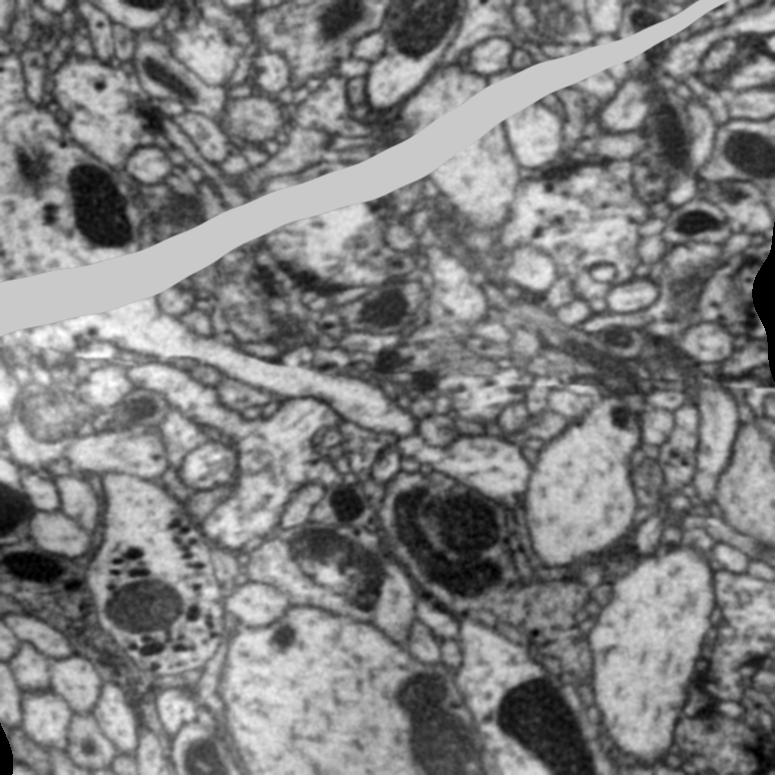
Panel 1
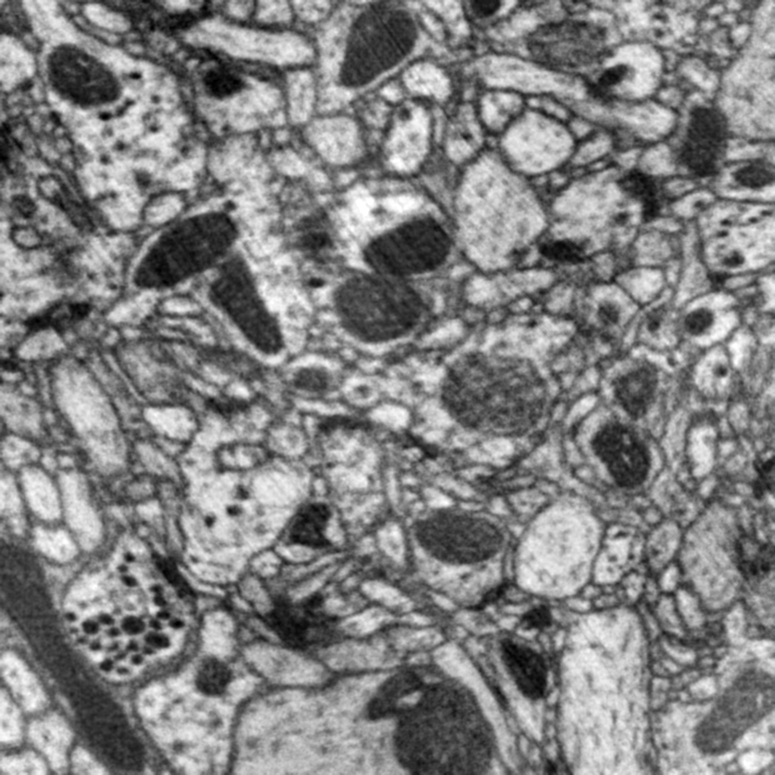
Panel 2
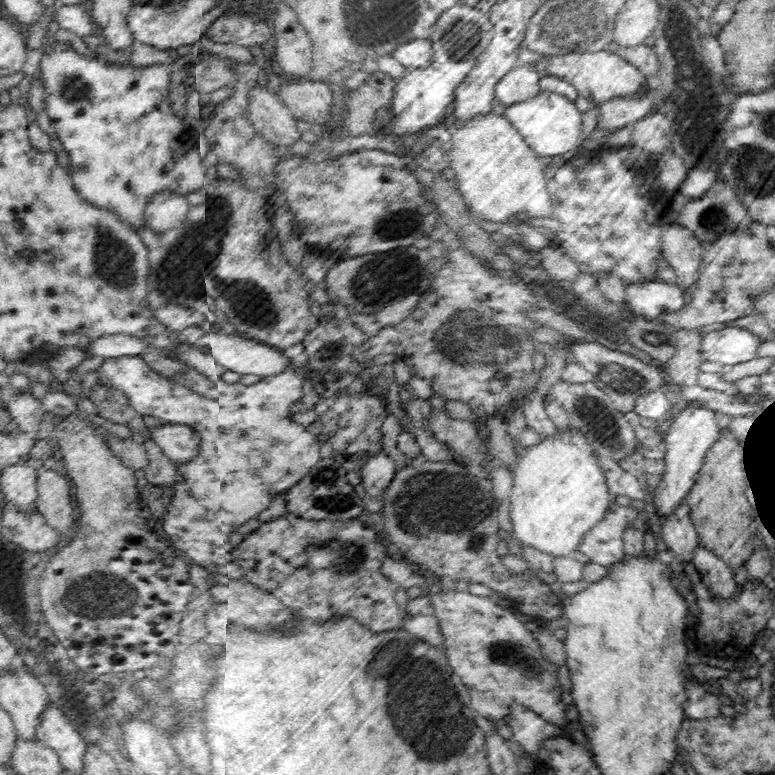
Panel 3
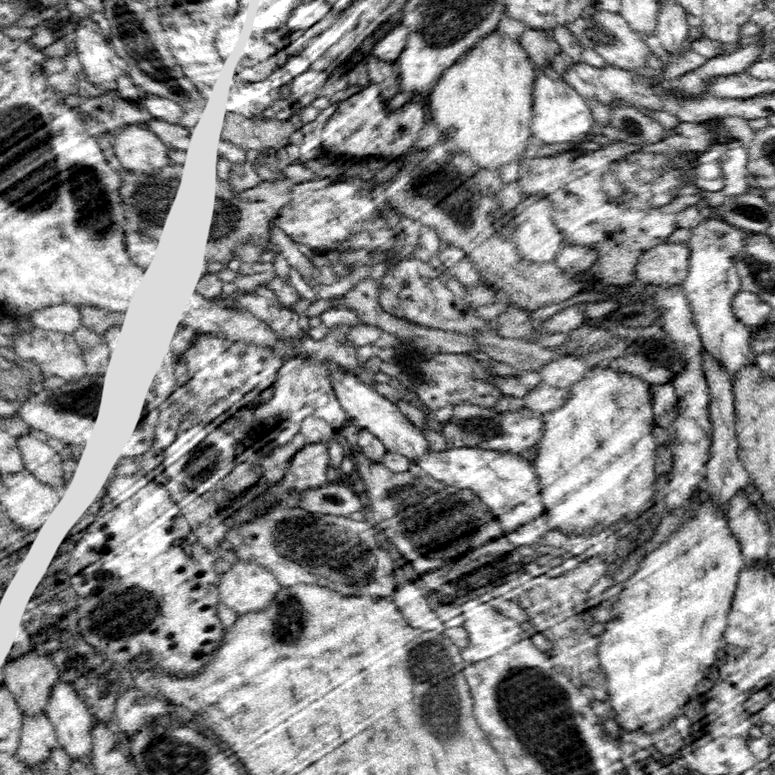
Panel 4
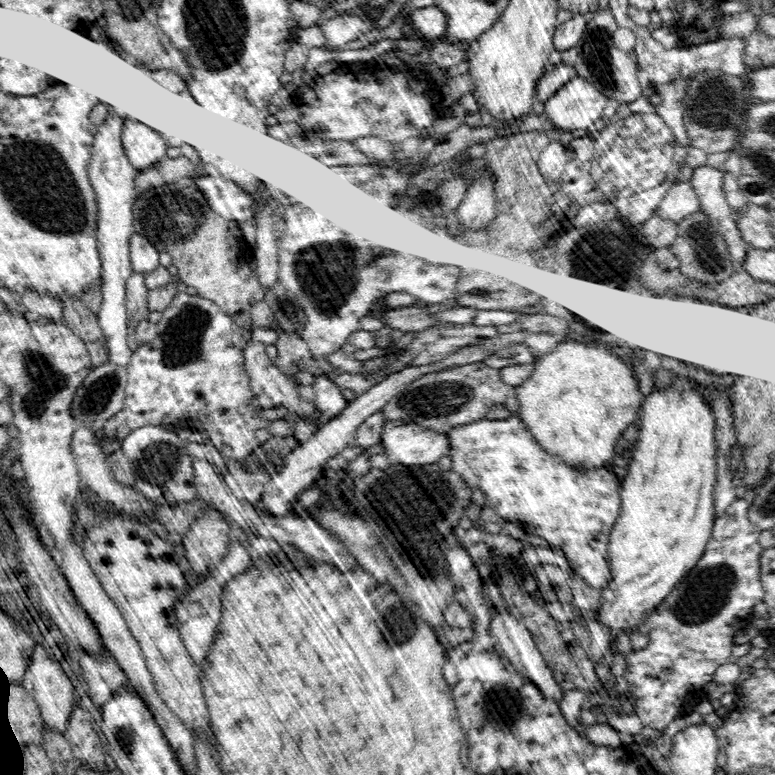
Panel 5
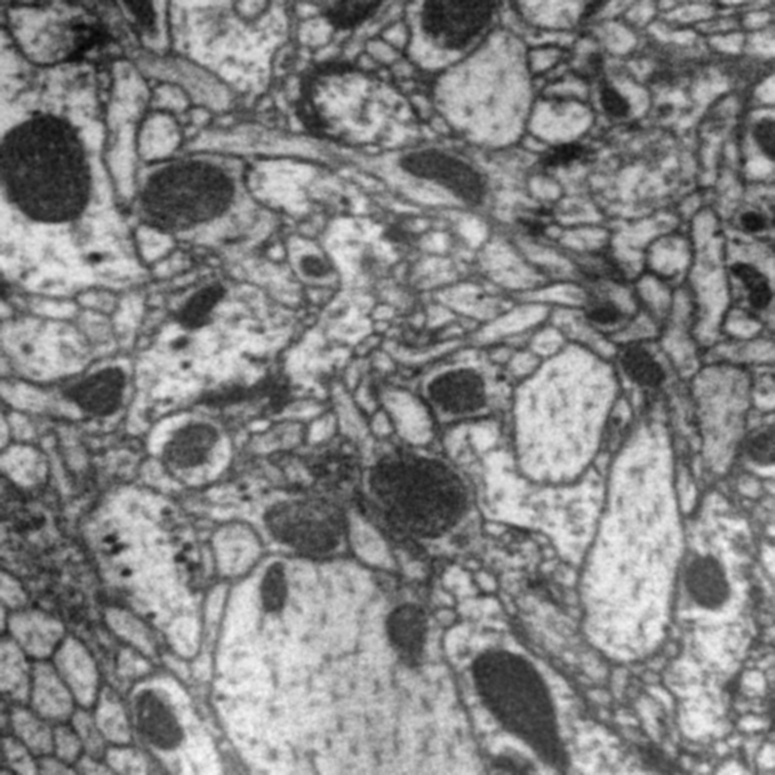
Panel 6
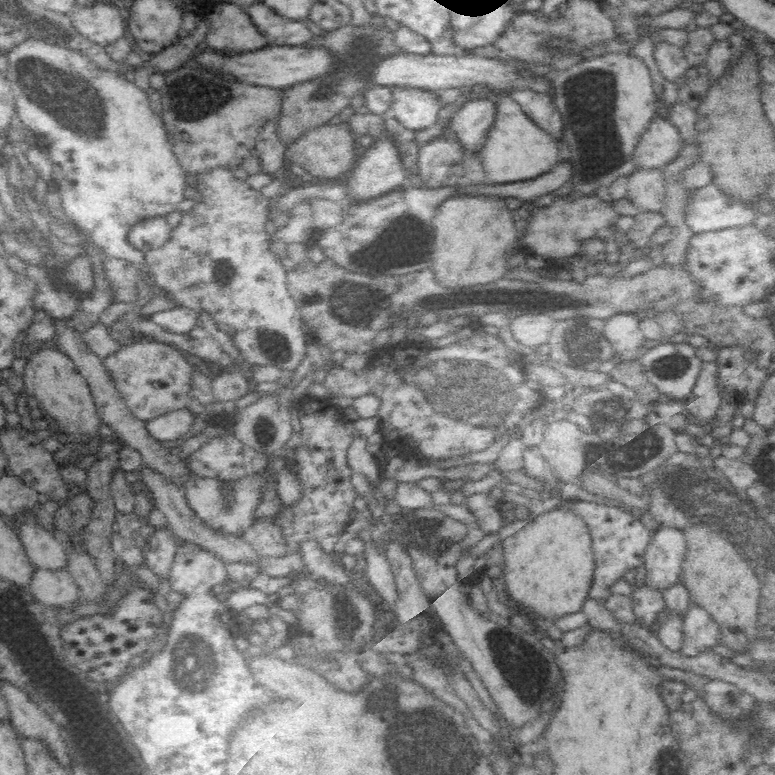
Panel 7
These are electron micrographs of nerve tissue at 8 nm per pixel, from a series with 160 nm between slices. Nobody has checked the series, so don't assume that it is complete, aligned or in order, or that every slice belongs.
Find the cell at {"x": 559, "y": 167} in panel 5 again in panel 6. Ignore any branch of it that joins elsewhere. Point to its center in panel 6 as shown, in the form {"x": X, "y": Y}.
{"x": 546, "y": 190}

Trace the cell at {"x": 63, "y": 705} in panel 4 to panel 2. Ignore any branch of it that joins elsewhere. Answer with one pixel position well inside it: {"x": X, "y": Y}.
{"x": 94, "y": 774}

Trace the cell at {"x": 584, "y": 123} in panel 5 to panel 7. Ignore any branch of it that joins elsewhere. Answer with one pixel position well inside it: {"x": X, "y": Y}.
{"x": 517, "y": 150}

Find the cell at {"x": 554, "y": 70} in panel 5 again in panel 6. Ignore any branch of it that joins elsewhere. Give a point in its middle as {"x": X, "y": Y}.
{"x": 572, "y": 85}

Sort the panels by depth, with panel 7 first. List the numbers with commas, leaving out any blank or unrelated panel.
7, 2, 3, 1, 4, 6, 5

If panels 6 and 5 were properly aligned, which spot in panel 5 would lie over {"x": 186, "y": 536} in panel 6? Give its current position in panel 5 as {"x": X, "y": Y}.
{"x": 159, "y": 562}

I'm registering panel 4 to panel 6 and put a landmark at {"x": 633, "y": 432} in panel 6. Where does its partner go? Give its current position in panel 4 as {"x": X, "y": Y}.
{"x": 688, "y": 430}

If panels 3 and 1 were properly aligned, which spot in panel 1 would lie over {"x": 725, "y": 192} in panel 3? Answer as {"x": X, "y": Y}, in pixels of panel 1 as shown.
{"x": 692, "y": 207}

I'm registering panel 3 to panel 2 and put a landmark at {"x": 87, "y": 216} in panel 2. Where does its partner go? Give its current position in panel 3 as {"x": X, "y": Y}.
{"x": 85, "y": 237}

